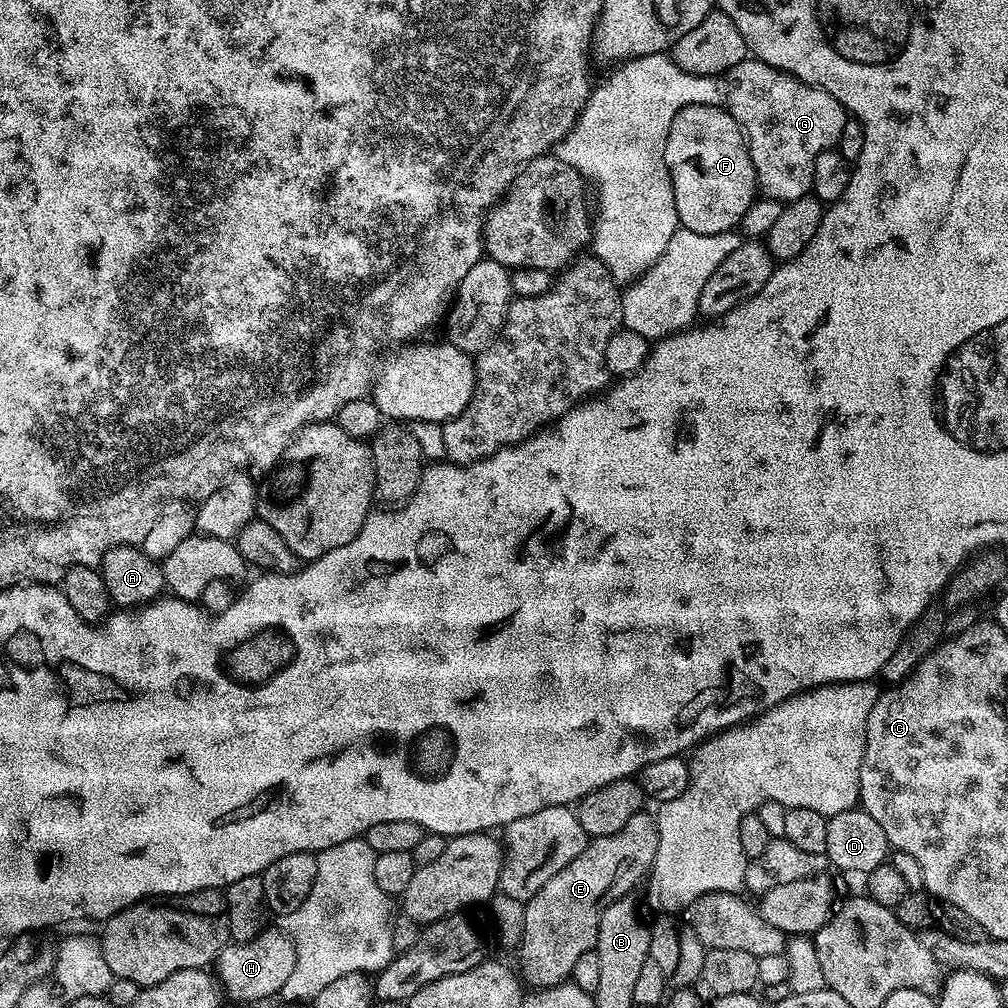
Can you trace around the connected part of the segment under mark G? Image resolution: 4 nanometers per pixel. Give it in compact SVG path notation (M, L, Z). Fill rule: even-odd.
M755 58L738 62L738 66L726 73L726 107L728 113L740 123L740 129L748 141L759 191L764 196L785 202L811 193L814 162L823 152L835 149L838 134L842 134L842 126L846 126L850 119L849 113L844 111L833 96L826 94L826 90L795 80L793 76L787 76Z

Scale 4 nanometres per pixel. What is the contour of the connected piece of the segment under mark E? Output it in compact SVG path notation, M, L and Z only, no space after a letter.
M647 811L639 812L618 830L618 834L589 839L582 854L578 854L566 870L558 870L534 898L527 900L524 905L526 922L518 949L518 975L527 987L529 984L529 989L554 988L571 977L579 956L596 947L598 926L606 906L625 899L628 891L647 877L657 850L656 817Z

